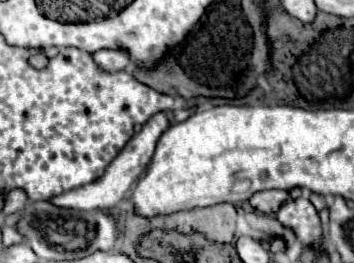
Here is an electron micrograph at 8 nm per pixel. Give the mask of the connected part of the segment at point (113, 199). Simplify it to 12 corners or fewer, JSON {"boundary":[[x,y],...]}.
{"boundary":[[155,114],[105,174],[49,198],[65,210],[109,210],[153,156],[169,114]]}

